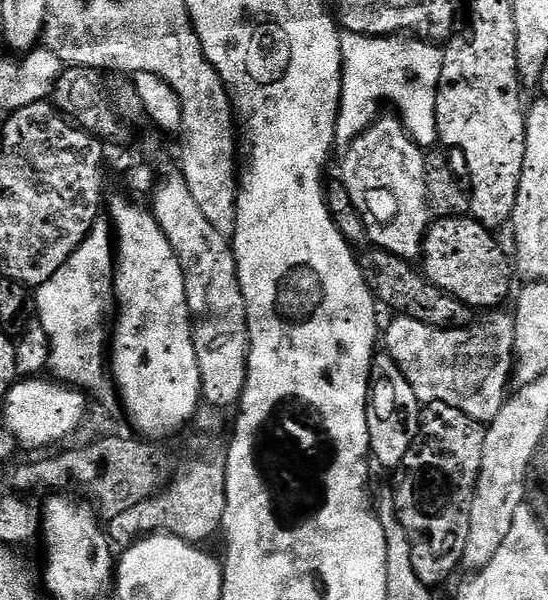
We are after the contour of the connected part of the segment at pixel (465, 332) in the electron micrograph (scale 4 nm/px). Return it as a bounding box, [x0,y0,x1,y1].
[381,312,515,423]

